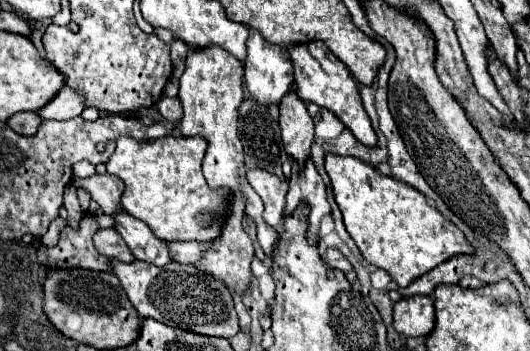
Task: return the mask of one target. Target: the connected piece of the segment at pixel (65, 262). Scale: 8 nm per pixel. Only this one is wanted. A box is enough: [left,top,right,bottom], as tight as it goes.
[39,216,109,270]

